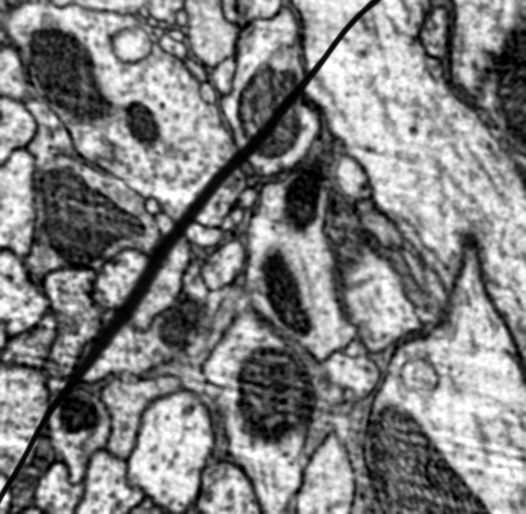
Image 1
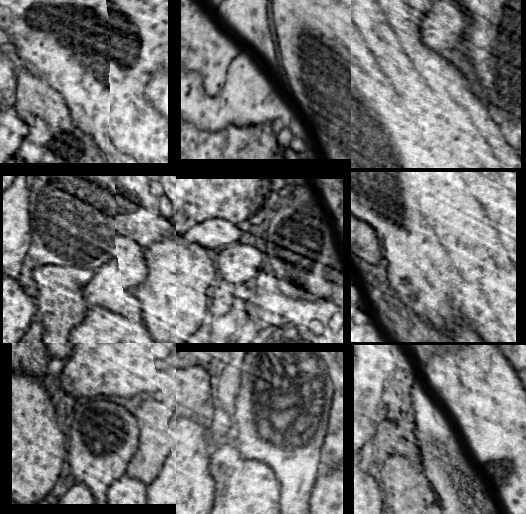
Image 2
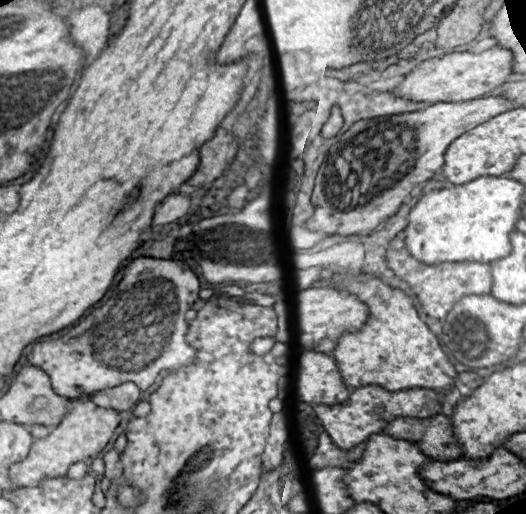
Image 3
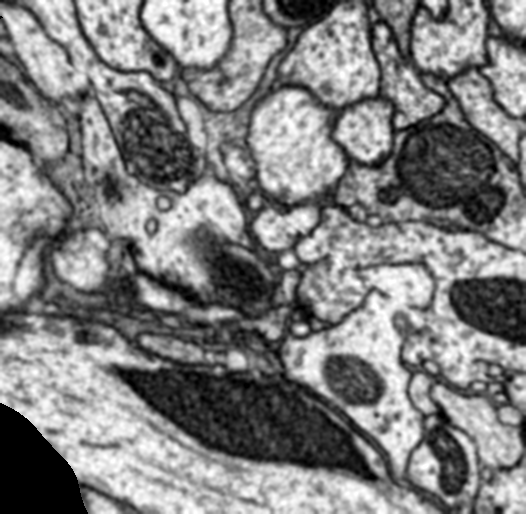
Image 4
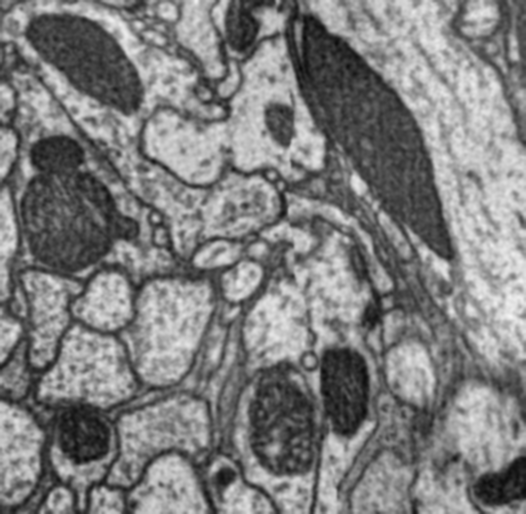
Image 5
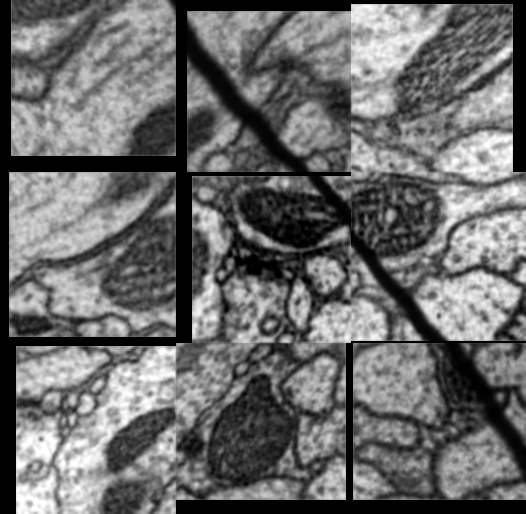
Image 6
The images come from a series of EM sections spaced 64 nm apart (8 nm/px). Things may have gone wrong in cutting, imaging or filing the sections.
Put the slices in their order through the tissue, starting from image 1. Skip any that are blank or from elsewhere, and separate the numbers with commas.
1, 3, 6, 2, 4, 5

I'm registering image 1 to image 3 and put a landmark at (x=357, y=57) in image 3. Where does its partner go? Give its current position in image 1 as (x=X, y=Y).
(x=379, y=424)

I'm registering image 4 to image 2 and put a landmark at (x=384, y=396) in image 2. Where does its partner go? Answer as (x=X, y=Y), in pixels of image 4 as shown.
(x=95, y=183)

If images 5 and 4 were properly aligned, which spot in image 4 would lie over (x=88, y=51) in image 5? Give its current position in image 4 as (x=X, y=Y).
(x=519, y=318)

